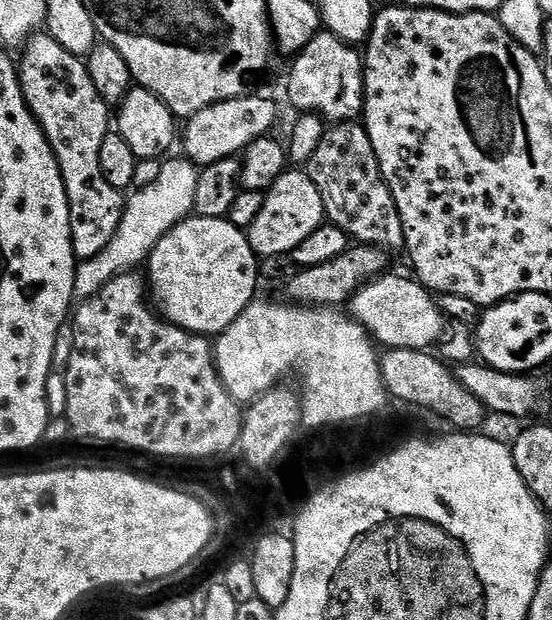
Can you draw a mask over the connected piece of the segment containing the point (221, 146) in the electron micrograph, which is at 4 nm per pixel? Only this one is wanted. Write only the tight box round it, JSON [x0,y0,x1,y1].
[182,93,276,168]

